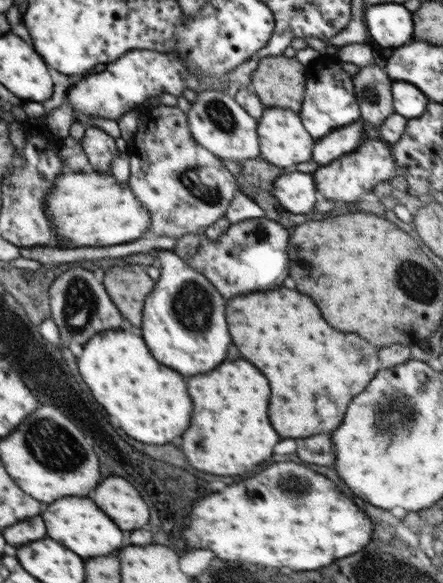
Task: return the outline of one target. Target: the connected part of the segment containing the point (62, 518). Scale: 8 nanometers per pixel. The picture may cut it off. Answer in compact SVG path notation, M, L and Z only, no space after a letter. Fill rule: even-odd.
M86 497L60 499L60 503L48 505L42 517L46 521L48 537L56 539L58 543L64 543L64 547L72 547L76 555L84 555L84 557L108 555L110 551L120 549L124 541L122 531L112 523L112 519L108 519L108 515L104 515L104 511L100 511L100 507L96 507L96 503Z

